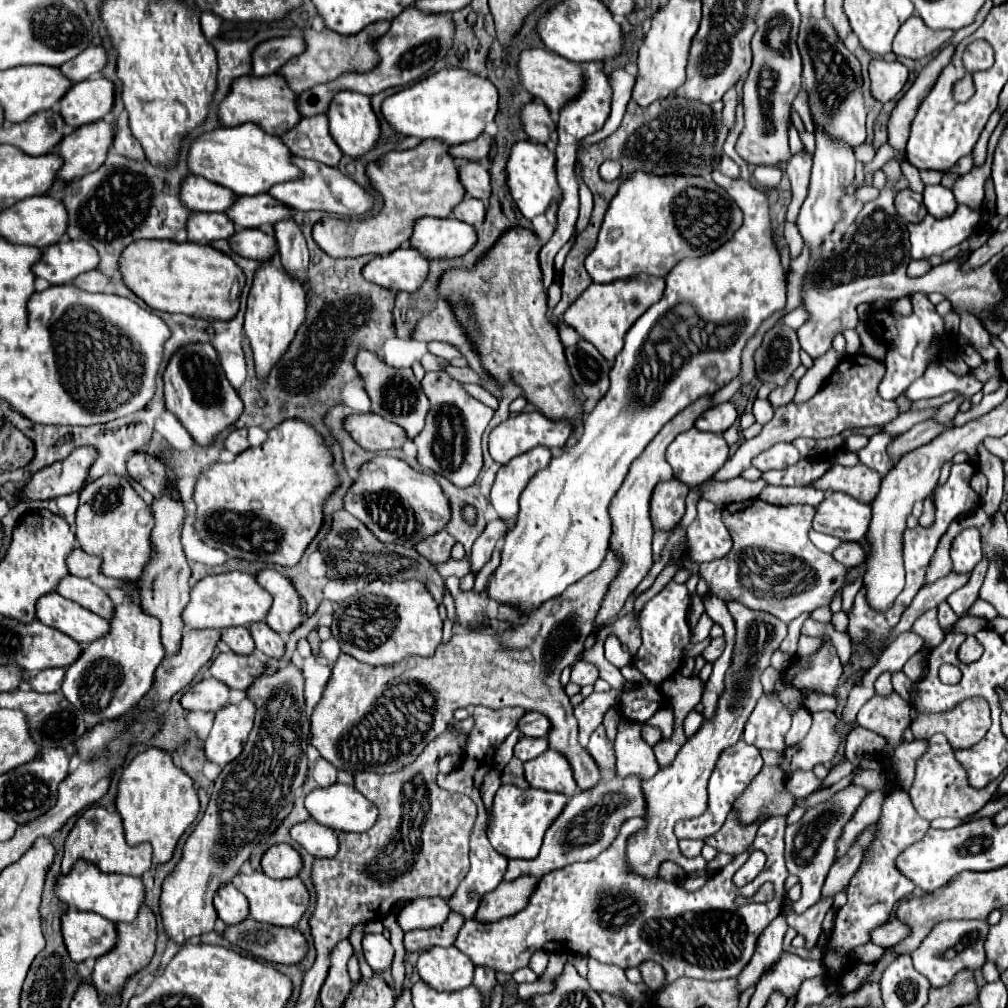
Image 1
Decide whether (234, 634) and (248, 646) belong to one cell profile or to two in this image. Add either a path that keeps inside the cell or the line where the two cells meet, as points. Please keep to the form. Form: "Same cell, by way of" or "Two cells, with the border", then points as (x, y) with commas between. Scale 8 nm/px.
Same cell, by way of (234, 646)

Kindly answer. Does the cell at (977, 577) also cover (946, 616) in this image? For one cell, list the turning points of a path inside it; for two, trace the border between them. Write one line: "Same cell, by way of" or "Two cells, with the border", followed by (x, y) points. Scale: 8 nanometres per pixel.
Two cells, with the border (946, 600), (949, 603), (949, 606), (952, 607), (952, 609), (954, 610), (954, 613), (956, 613), (956, 615), (958, 615), (959, 618)

